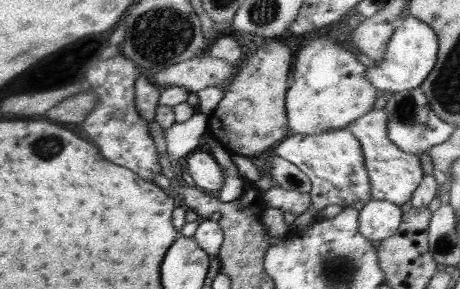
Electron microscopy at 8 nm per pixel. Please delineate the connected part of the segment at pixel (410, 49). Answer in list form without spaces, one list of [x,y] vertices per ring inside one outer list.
[[[406,16],[393,31],[382,59],[375,60],[374,67],[365,71],[365,78],[377,89],[377,97],[391,96],[422,85],[437,62],[439,43],[436,32],[427,23],[412,16]]]

